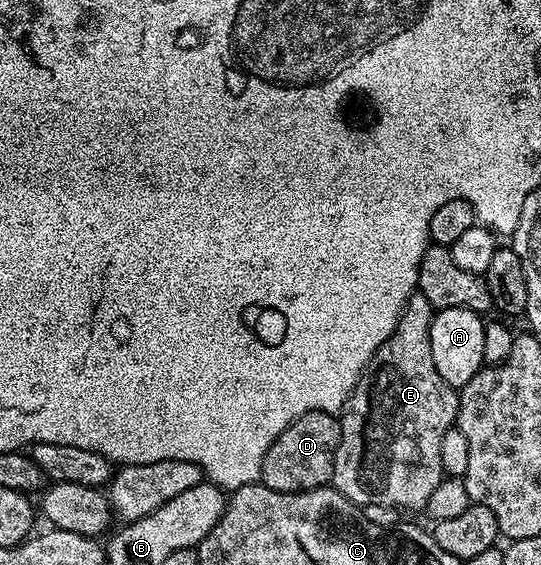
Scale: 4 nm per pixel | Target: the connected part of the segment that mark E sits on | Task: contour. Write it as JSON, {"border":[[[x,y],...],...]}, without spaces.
{"border":[[[415,293],[409,298],[399,317],[396,329],[393,330],[387,341],[383,341],[381,348],[373,354],[371,361],[363,369],[355,389],[350,393],[344,411],[340,412],[341,440],[339,441],[339,449],[335,453],[332,486],[336,487],[339,493],[343,493],[343,497],[347,497],[362,509],[374,503],[390,509],[400,509],[402,512],[404,512],[403,510],[420,512],[427,505],[431,493],[435,493],[435,485],[439,485],[439,481],[443,478],[443,461],[439,461],[439,445],[443,441],[443,433],[447,433],[447,429],[451,429],[456,424],[459,391],[458,388],[447,385],[447,381],[443,381],[443,377],[439,377],[439,373],[435,373],[435,361],[431,357],[431,321],[434,314],[435,308],[427,301],[427,297]]]}

